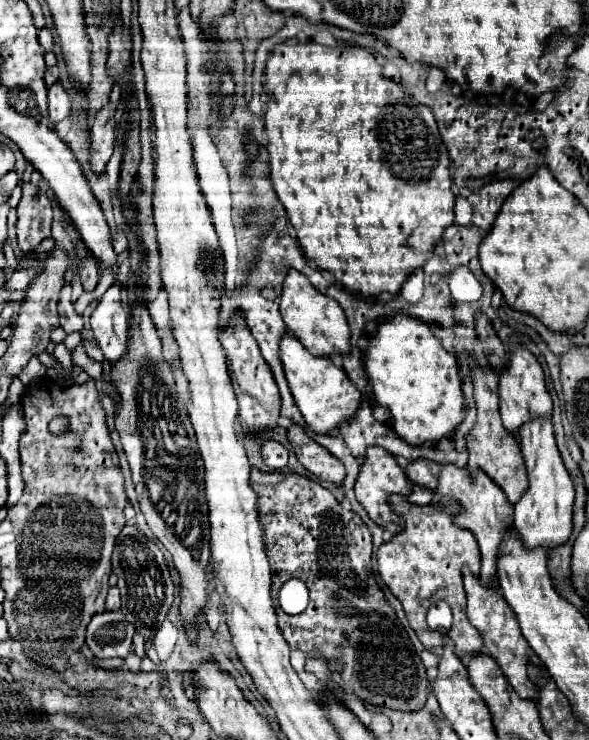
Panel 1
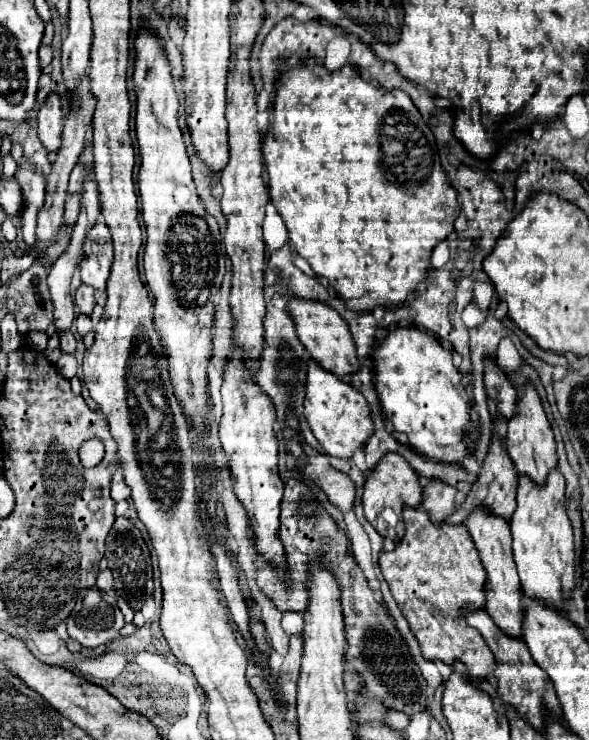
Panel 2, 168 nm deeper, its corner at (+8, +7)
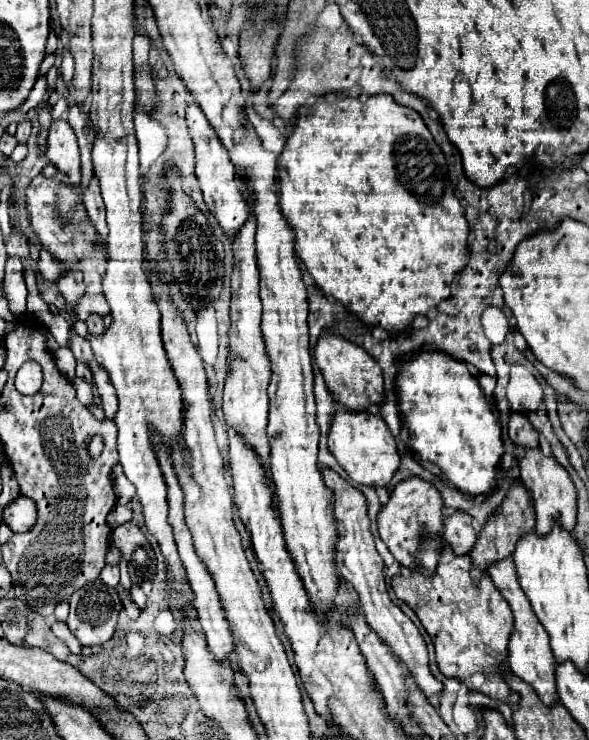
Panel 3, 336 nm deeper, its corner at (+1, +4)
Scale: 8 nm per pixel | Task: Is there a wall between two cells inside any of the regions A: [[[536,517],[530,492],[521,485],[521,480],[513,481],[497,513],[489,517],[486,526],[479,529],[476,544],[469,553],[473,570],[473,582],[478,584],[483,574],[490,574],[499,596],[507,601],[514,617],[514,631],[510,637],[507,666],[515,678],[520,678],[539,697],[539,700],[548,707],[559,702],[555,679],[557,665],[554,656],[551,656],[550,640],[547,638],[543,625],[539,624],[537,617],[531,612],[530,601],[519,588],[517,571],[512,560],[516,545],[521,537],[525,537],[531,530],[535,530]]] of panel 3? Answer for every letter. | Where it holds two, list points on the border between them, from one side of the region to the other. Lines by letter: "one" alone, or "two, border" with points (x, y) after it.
A: two, border (511, 558), (507, 556), (497, 560), (486, 572)

